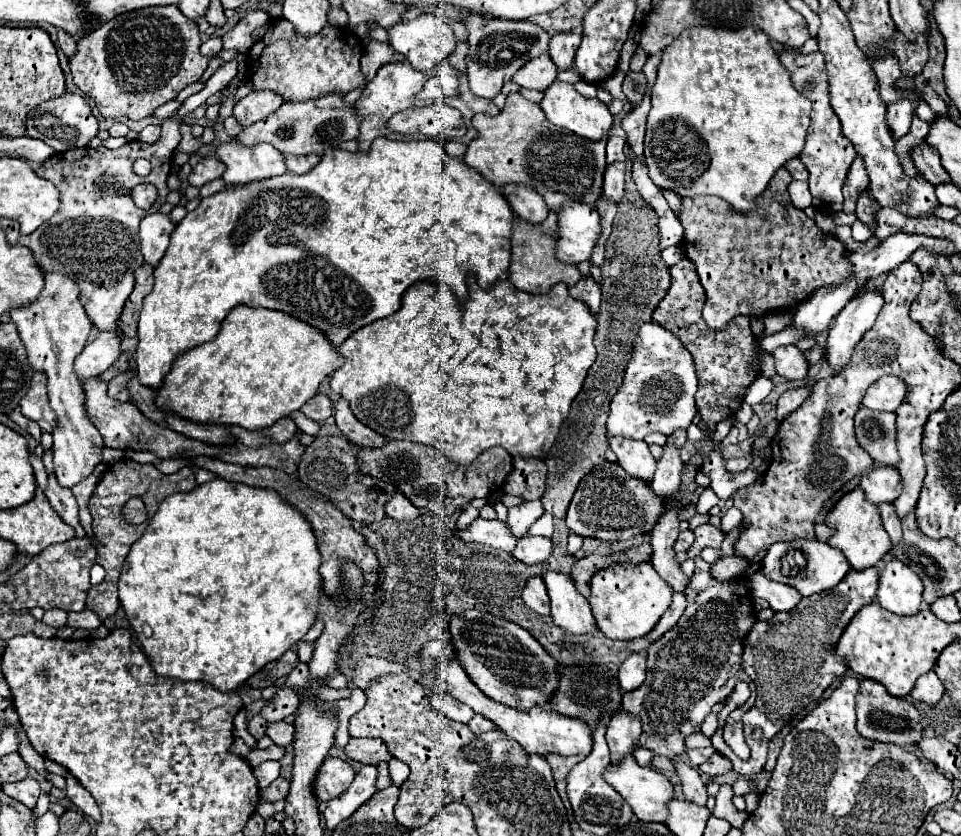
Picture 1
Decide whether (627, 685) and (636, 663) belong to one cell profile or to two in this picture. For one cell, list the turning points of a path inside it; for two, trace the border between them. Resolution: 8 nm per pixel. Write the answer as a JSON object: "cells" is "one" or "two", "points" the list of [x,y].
{"cells":"one","points":[[631,673]]}

